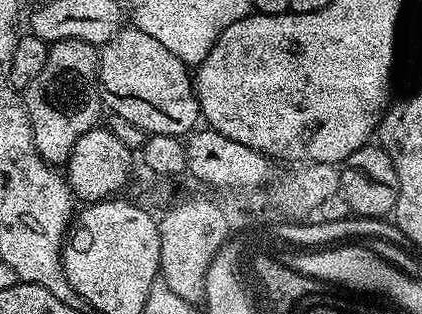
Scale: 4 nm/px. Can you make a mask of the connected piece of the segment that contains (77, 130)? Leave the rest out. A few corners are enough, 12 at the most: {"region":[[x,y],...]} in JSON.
{"region":[[50,45],[25,89],[40,158],[66,165],[100,123],[99,48]]}

